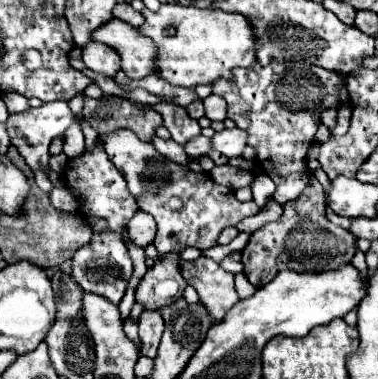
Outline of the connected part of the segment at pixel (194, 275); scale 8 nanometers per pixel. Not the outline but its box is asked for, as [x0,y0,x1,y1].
[180,257,238,321]

